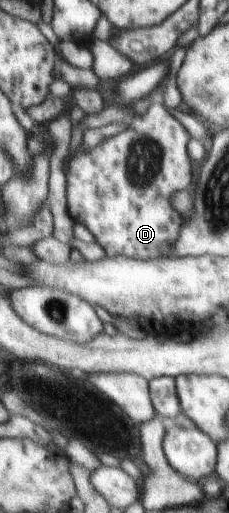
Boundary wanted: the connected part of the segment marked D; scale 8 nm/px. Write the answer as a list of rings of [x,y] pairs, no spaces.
[[[152,104],[144,115],[134,114],[132,123],[130,123],[125,132],[122,132],[118,137],[110,140],[105,138],[99,145],[96,145],[94,149],[86,149],[86,147],[82,147],[81,144],[76,151],[72,152],[71,155],[66,158],[65,164],[67,164],[67,167],[64,169],[64,173],[66,174],[68,213],[75,223],[84,225],[84,227],[96,237],[96,241],[100,244],[100,247],[104,249],[107,257],[118,257],[118,255],[122,255],[128,258],[148,260],[168,256],[168,253],[170,253],[170,243],[174,243],[174,239],[178,239],[178,231],[180,231],[184,219],[179,212],[170,205],[170,197],[172,197],[176,191],[188,189],[188,187],[192,185],[192,181],[194,181],[192,161],[187,151],[187,146],[191,139],[191,136],[182,126],[182,123],[171,115],[164,105]]]

